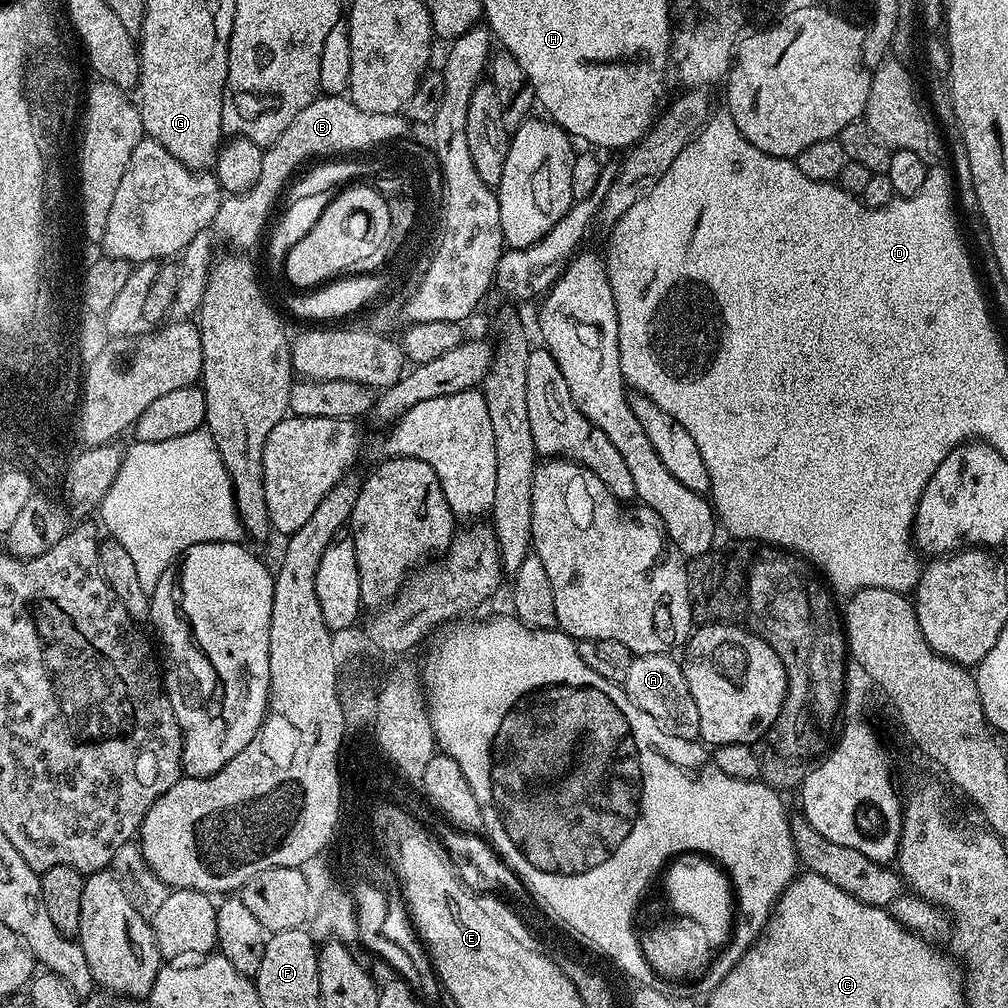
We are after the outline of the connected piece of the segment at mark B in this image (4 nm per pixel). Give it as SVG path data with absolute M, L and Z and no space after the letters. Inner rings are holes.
M317 95L310 106L306 106L306 110L302 110L298 118L290 122L290 126L286 126L284 133L264 148L262 174L258 174L258 182L254 182L252 189L243 196L229 195L221 203L219 228L226 230L229 238L258 235L264 228L264 211L279 198L284 183L307 156L328 158L333 155L331 152L360 154L364 152L363 148L384 146L390 142L387 140L407 137L410 124L402 117L400 114L370 114L366 110L358 110L358 106L354 106L351 99L344 96Z

